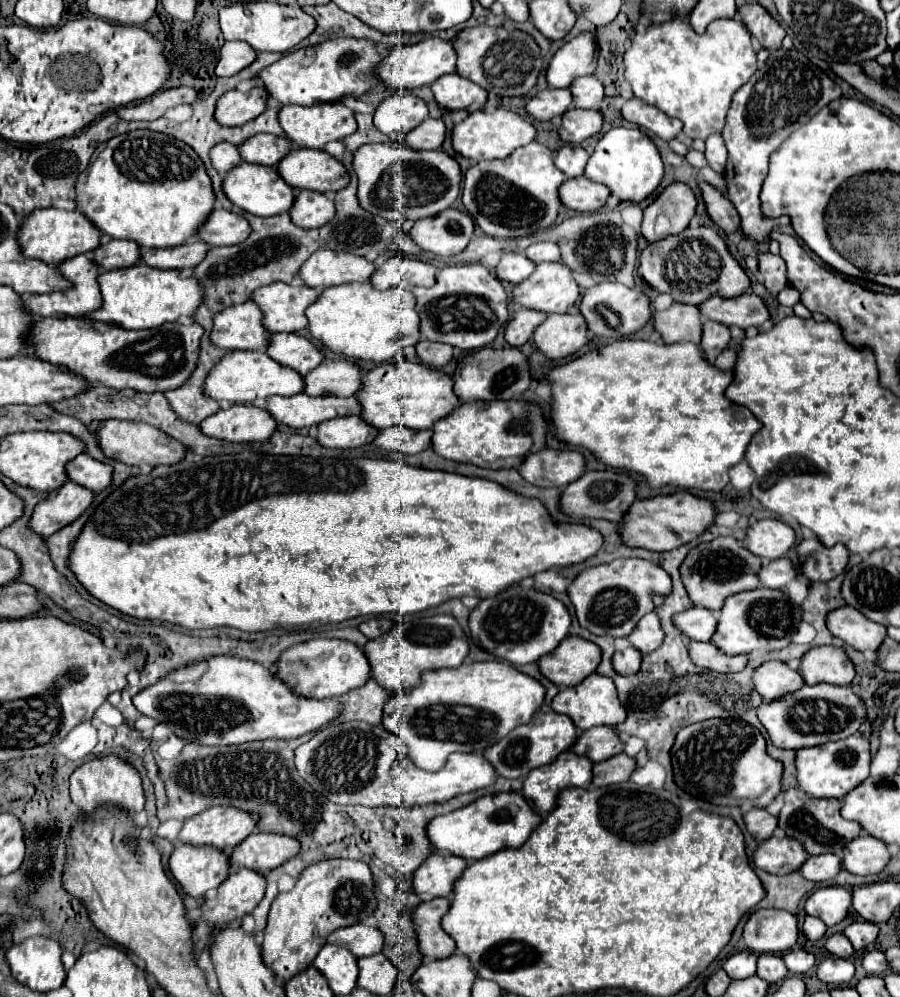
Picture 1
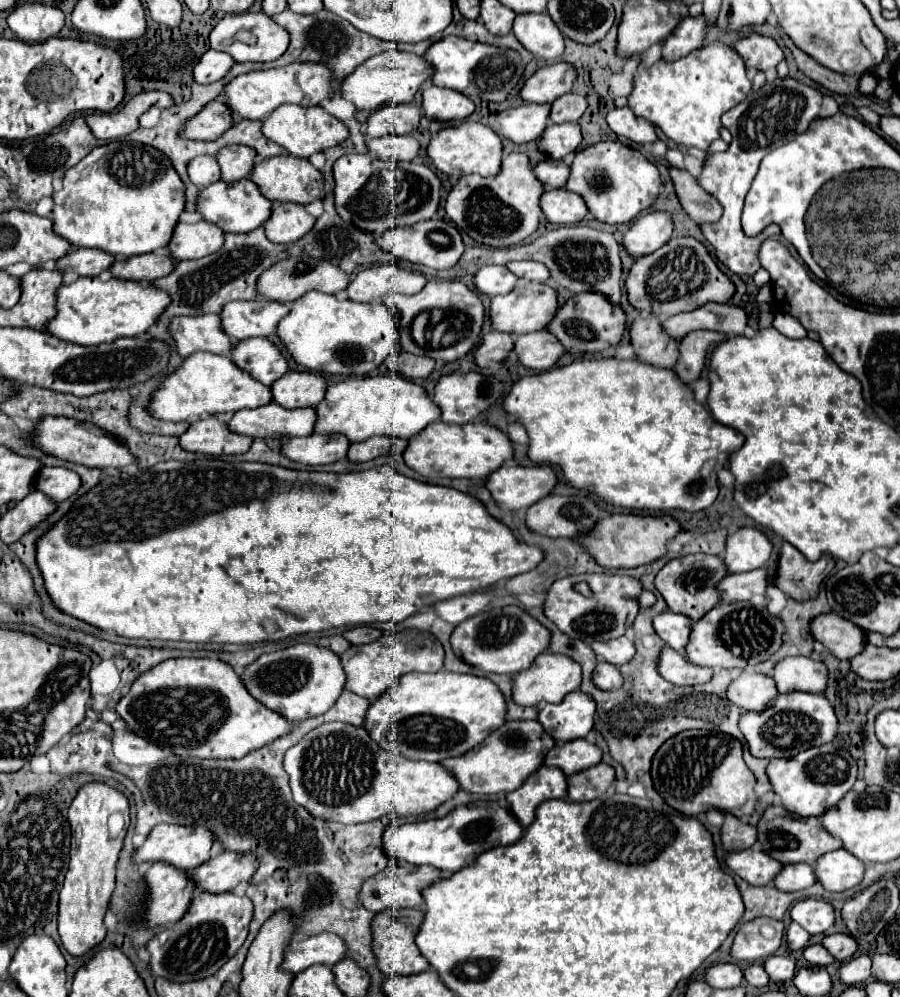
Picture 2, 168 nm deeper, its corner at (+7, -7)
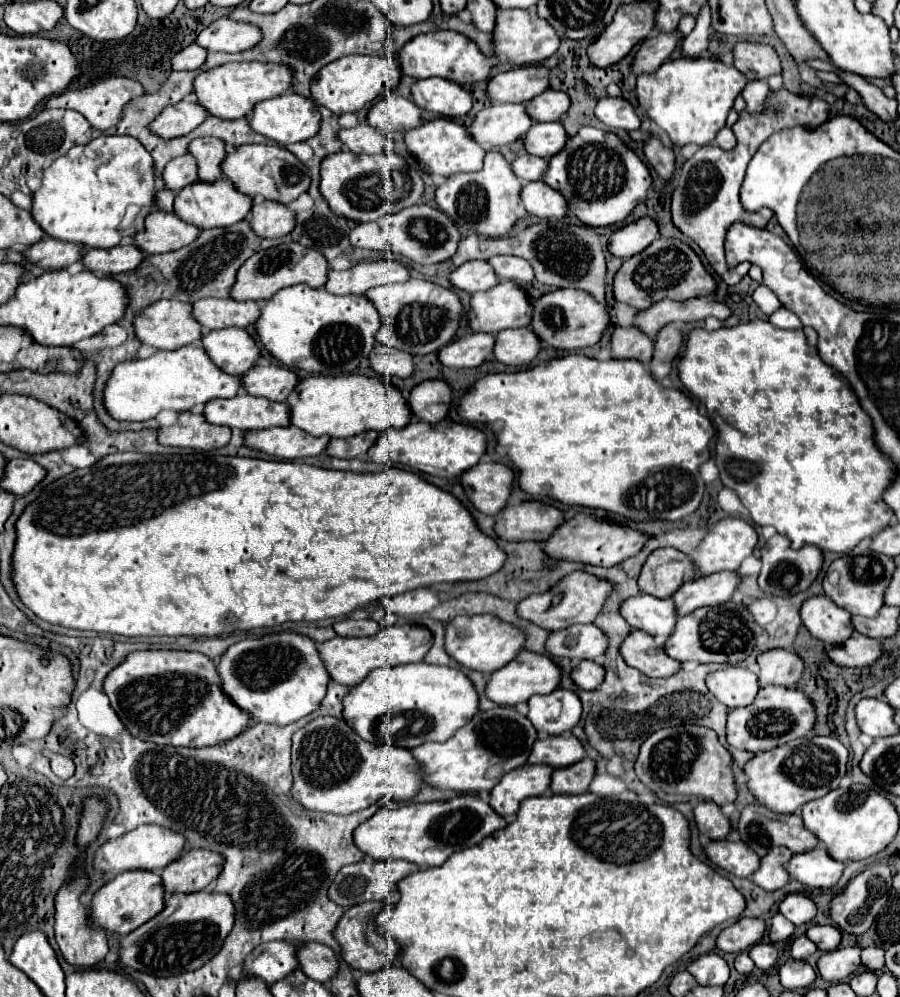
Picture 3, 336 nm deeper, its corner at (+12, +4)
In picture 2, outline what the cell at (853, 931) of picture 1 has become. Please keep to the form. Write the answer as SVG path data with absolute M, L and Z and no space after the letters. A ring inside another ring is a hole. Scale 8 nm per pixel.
M848 933L828 935L828 937L824 937L822 945L824 945L838 961L846 961L846 959L850 959L850 957L858 951L858 941L856 941L854 937L850 937Z

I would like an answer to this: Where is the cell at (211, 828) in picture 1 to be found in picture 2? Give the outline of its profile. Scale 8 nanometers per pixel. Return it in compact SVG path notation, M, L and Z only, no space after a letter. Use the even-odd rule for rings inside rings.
M160 823L156 825L146 843L142 847L138 847L136 853L136 863L144 863L144 861L164 861L170 863L178 869L184 871L192 871L196 867L200 867L204 861L210 859L210 851L214 849L214 845L220 843L216 841L216 833L212 833L210 829L204 829L200 825L168 825L168 823Z

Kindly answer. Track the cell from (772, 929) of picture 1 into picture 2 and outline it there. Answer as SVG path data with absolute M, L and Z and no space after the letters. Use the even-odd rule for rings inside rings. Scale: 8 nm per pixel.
M756 917L738 929L730 955L736 961L754 963L754 961L774 955L776 949L782 945L782 939L784 939L784 923L782 921L776 921L770 917ZM764 925L772 927L770 937L766 937L760 931Z

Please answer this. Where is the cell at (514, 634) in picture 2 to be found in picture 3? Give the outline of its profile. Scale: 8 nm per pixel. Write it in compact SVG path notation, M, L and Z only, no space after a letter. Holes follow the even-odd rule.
M483 614L483 616L457 616L445 626L445 644L443 648L447 654L457 660L467 670L477 670L483 674L491 674L499 668L503 668L507 662L511 662L517 652L521 650L525 642L525 636L521 630L513 628L511 624L501 622L495 616Z

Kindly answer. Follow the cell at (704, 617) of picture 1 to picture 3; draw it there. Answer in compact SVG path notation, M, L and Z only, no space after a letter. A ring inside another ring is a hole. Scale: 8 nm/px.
M639 594L621 602L623 620L633 626L633 630L647 632L659 644L663 644L677 622L675 604L671 598L655 598L647 594Z

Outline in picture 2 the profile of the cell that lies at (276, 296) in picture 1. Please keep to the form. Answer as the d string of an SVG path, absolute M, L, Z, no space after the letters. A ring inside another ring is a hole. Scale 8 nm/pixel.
M272 299L232 301L222 309L222 329L232 341L250 337L270 337L276 333L276 325L290 313L288 303Z

